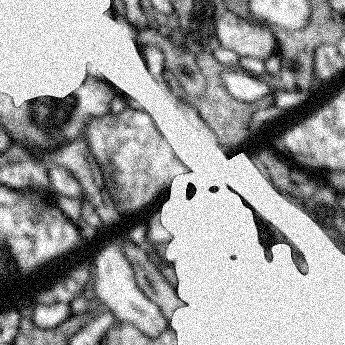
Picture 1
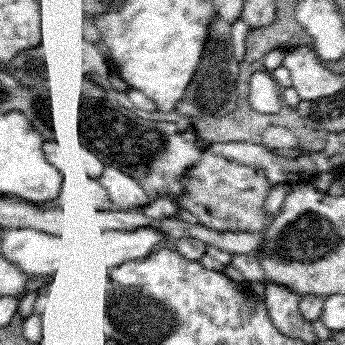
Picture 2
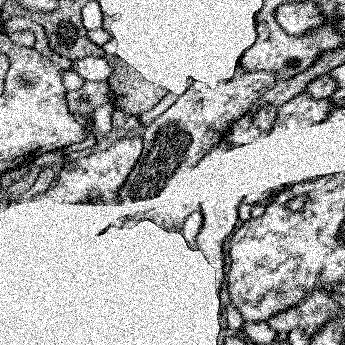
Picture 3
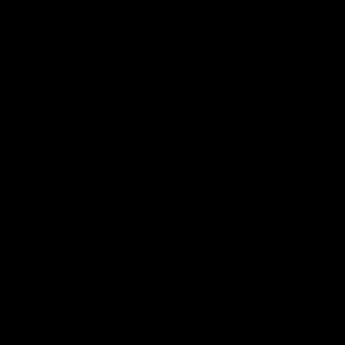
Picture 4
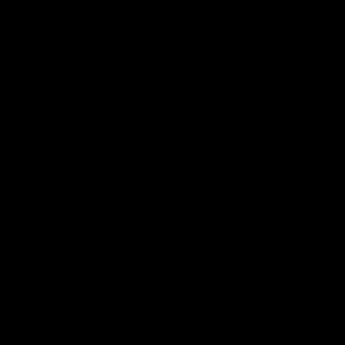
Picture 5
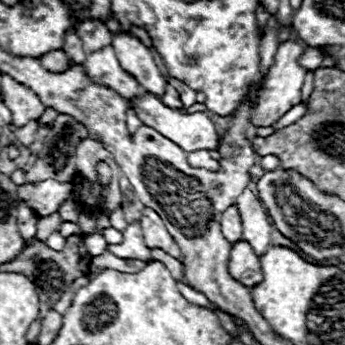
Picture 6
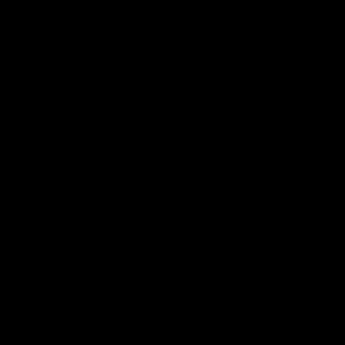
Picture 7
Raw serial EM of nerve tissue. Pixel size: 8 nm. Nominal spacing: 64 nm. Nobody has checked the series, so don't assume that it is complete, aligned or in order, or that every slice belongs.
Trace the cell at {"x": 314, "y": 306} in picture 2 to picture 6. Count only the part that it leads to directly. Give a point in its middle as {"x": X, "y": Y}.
{"x": 95, "y": 33}

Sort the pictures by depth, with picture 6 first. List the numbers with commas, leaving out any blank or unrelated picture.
6, 3, 1, 2

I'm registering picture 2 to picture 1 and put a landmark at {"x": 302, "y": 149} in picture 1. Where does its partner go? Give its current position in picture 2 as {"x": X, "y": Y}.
{"x": 126, "y": 54}

